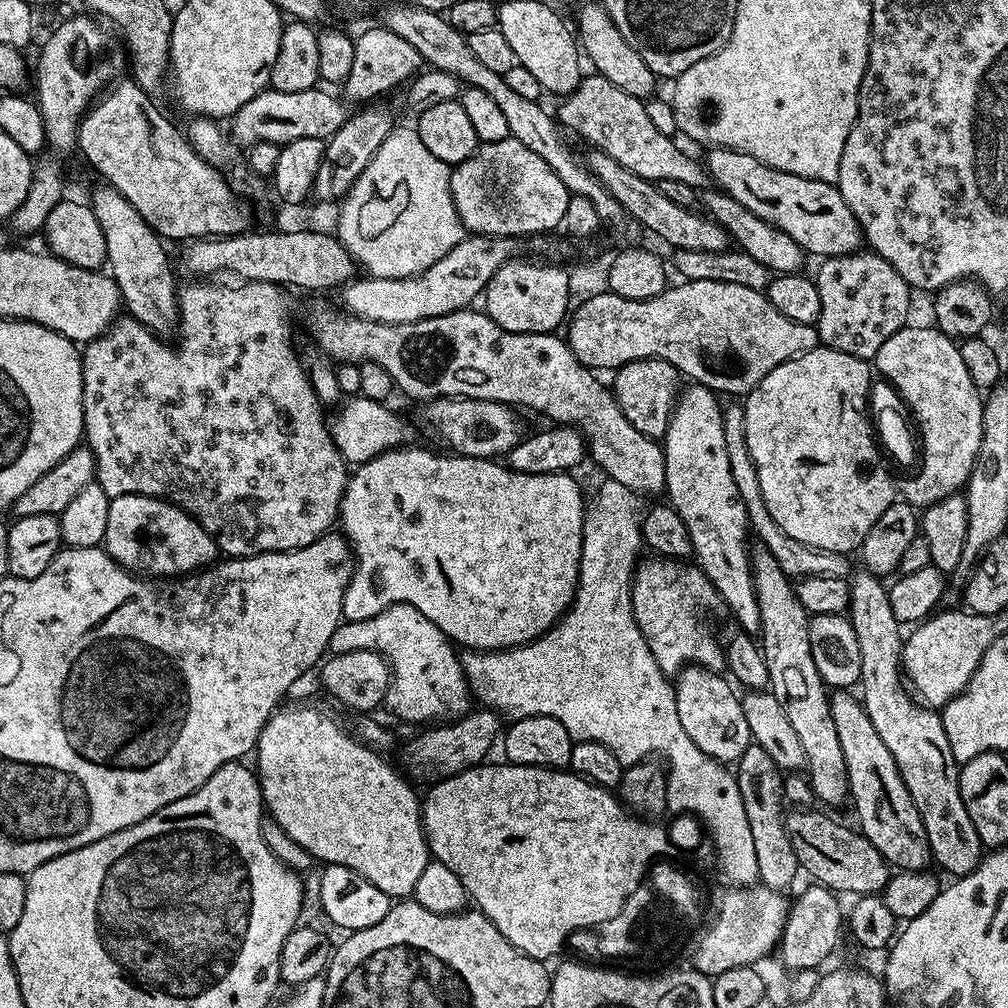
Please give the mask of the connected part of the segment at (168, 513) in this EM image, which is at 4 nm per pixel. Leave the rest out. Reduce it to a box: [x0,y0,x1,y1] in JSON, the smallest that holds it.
[102,494,218,578]

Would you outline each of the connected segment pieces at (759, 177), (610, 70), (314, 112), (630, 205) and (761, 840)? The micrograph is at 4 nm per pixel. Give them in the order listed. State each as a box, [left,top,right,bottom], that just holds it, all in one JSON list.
[[706,146,861,258],[574,2,658,101],[230,87,350,148],[586,149,730,252],[734,743,801,892]]

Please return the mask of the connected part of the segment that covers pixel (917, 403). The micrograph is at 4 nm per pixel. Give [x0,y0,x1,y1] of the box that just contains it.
[874,326,984,510]

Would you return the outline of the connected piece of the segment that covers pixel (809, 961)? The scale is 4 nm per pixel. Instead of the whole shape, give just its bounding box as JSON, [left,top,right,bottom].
[778,882,846,972]

